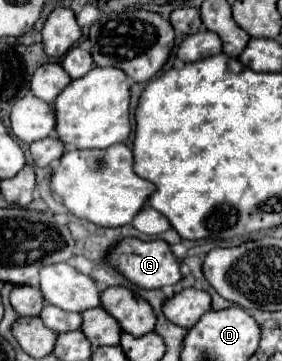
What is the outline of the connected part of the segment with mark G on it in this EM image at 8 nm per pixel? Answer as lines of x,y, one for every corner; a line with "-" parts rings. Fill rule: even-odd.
124,238
108,256
108,262
114,264
130,282
138,284
140,288
162,288
162,286
174,286
182,280
180,274
180,260
172,254
170,244
164,240
138,240
138,238

